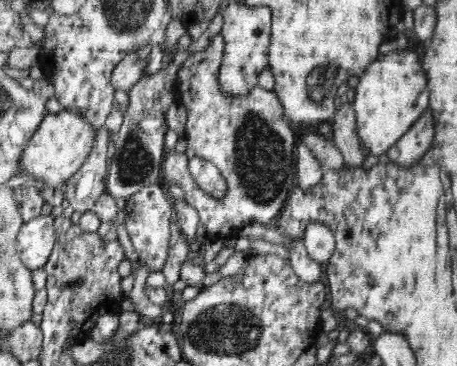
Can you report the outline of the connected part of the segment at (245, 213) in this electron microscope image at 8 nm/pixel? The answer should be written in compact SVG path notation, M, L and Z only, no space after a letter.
M221 32L214 36L211 42L193 52L183 66L177 70L176 84L177 103L185 107L187 121L183 138L187 140L188 148L193 152L197 162L213 164L221 171L225 182L228 182L228 193L223 198L213 198L199 188L190 174L190 163L185 157L166 157L162 162L164 177L169 182L176 182L185 192L185 198L198 213L201 223L207 229L211 238L225 239L235 234L244 226L259 223L274 226L275 220L281 215L281 208L293 188L293 180L297 169L297 160L293 159L295 148L295 134L289 126L289 121L284 117L281 101L273 90L265 90L257 86L245 97L229 97L221 92L217 80L217 73L224 55L224 38Z

